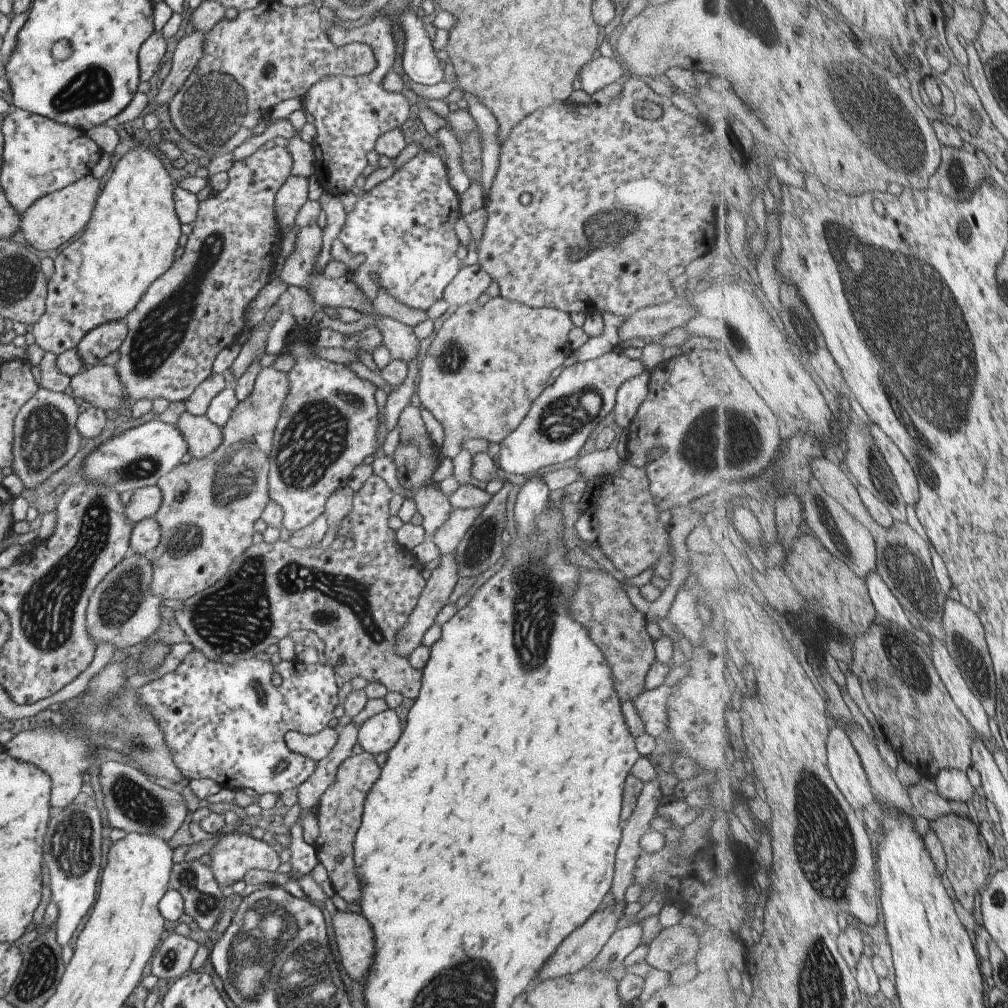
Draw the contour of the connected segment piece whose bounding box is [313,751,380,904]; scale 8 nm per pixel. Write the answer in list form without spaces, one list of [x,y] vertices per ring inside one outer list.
[[[365,751],[350,754],[337,766],[333,779],[321,793],[317,805],[319,836],[313,844],[316,857],[325,868],[334,893],[349,904],[355,904],[361,898],[359,882],[353,872],[353,836],[359,828],[365,796],[377,780],[379,772],[380,766],[377,766],[372,754]]]

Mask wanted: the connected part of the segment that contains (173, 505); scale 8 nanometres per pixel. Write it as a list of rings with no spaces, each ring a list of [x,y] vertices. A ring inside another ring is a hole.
[[[271,366],[261,367],[249,396],[237,402],[231,416],[221,427],[221,444],[205,458],[191,458],[187,463],[177,464],[171,472],[163,474],[155,482],[161,490],[161,502],[153,516],[159,528],[159,542],[149,556],[151,562],[149,594],[159,596],[162,601],[185,602],[193,594],[221,580],[229,570],[229,564],[233,564],[233,560],[251,546],[253,524],[260,518],[269,501],[267,473],[273,429],[288,390],[289,382],[285,372],[275,370]]]

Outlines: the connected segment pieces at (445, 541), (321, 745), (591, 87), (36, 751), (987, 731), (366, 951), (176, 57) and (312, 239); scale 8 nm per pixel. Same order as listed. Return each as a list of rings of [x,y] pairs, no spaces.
[[[451,508],[449,510],[447,520],[443,520],[439,524],[439,528],[435,530],[435,534],[430,537],[440,556],[452,554],[459,544],[459,540],[463,538],[463,534],[473,524],[473,520],[477,518],[479,512],[481,512],[481,508],[475,508],[475,510]]]
[[[325,727],[321,732],[314,735],[302,735],[301,733],[288,732],[285,736],[285,744],[291,752],[311,758],[318,762],[330,753],[335,746],[338,733],[334,729]]]
[[[598,53],[578,71],[579,86],[581,91],[591,96],[600,91],[604,86],[615,83],[625,72],[617,57],[603,57]]]
[[[121,660],[104,665],[97,674],[88,680],[85,694],[77,700],[73,722],[61,726],[39,726],[33,730],[21,730],[4,744],[7,756],[33,764],[45,772],[51,780],[51,800],[49,804],[57,810],[65,808],[81,790],[87,768],[100,761],[99,750],[111,750],[129,760],[133,768],[143,772],[153,780],[167,780],[171,784],[181,782],[184,776],[177,772],[171,762],[169,748],[163,742],[163,734],[157,720],[151,716],[149,708],[137,710],[130,695],[113,696],[120,684],[133,674],[133,666],[125,666]]]
[[[932,637],[932,646],[928,648],[933,662],[940,672],[948,691],[950,692],[955,704],[963,711],[971,726],[982,737],[991,737],[991,726],[989,726],[989,714],[982,702],[979,702],[977,695],[969,688],[967,680],[963,678],[959,666],[947,652],[945,644],[937,638]]]
[[[335,910],[330,916],[339,963],[349,978],[365,982],[375,956],[373,930],[369,922],[355,912]]]
[[[188,29],[180,38],[171,57],[171,68],[165,78],[159,82],[154,102],[156,106],[166,105],[189,73],[193,70],[203,53],[203,42],[207,37],[204,32]]]
[[[315,223],[301,227],[299,232],[297,232],[297,236],[295,236],[293,252],[281,264],[278,279],[287,285],[298,286],[299,288],[309,290],[309,294],[313,296],[313,304],[316,309],[320,309],[321,306],[327,306],[327,308],[341,306],[341,308],[352,308],[359,314],[371,314],[371,300],[367,300],[361,294],[361,290],[349,280],[349,275],[343,275],[339,278],[325,278],[323,272],[319,272],[319,270],[313,268],[313,258],[321,252],[319,246],[321,246],[321,229],[319,229],[319,226]]]

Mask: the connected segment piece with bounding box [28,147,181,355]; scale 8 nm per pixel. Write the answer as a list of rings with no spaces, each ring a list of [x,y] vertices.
[[[148,147],[131,148],[117,161],[96,198],[93,214],[83,233],[53,259],[53,274],[46,281],[45,310],[28,328],[43,353],[58,355],[75,349],[84,334],[96,326],[123,319],[135,308],[149,284],[171,266],[181,236],[181,223],[173,208],[174,186],[159,154],[150,152]]]

